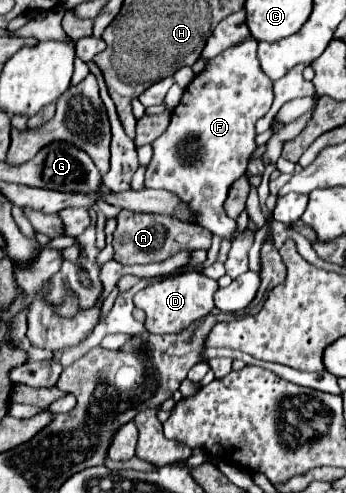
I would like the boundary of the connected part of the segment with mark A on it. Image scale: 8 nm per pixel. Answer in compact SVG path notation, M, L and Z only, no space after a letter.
M121 210L117 216L117 230L113 234L113 260L119 264L149 264L163 262L181 250L207 250L211 246L211 234L193 222L183 222L173 216L161 214L133 214Z

